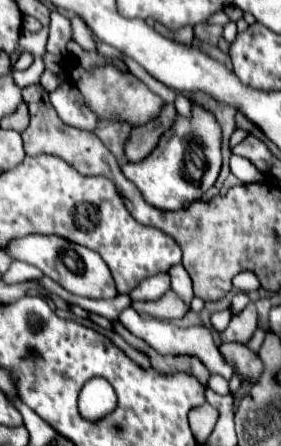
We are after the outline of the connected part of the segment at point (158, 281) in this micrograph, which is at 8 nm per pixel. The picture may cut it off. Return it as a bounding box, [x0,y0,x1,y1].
[130,273,169,301]

